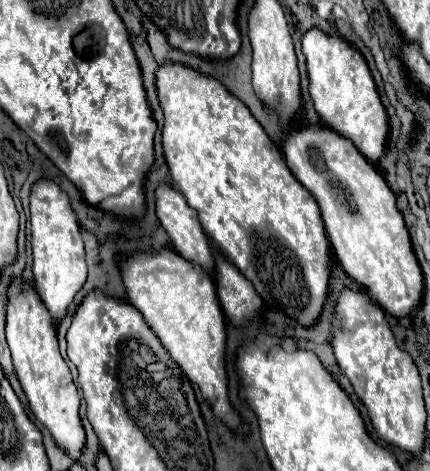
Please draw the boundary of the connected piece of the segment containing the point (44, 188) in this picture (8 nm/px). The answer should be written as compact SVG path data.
M40 179L30 191L30 231L32 231L32 257L34 257L34 287L54 321L66 315L74 295L86 283L86 251L80 237L78 219L70 207L68 195L50 179Z

